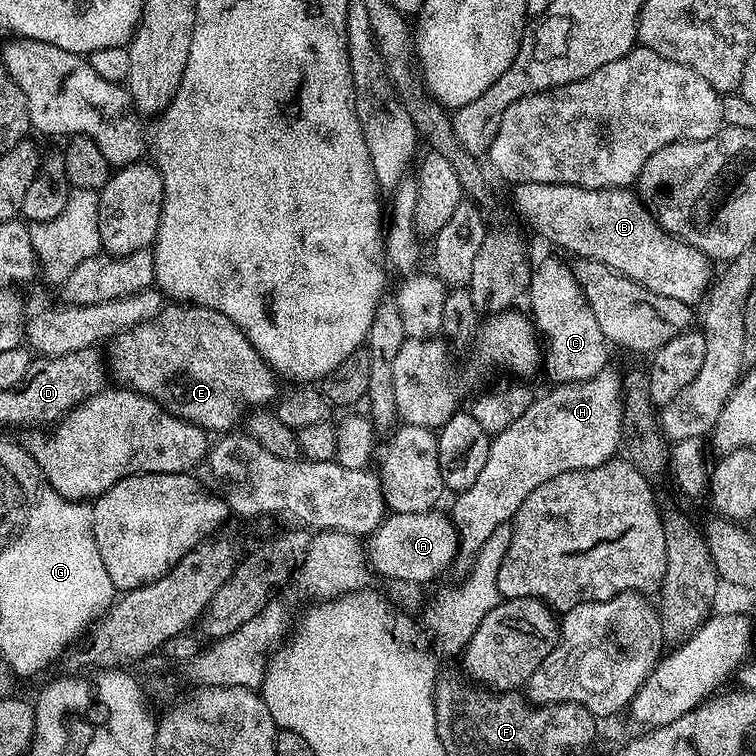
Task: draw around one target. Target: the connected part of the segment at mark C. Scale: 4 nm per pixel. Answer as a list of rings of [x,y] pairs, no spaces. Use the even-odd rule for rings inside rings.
[[[544,260],[534,268],[528,284],[526,301],[532,307],[530,311],[534,327],[542,340],[542,372],[553,381],[553,385],[578,384],[581,380],[594,378],[609,367],[608,339],[602,334],[602,326],[598,326],[598,318],[594,318],[594,310],[590,310],[590,302],[586,302],[586,294],[578,286],[571,267],[560,260]]]

